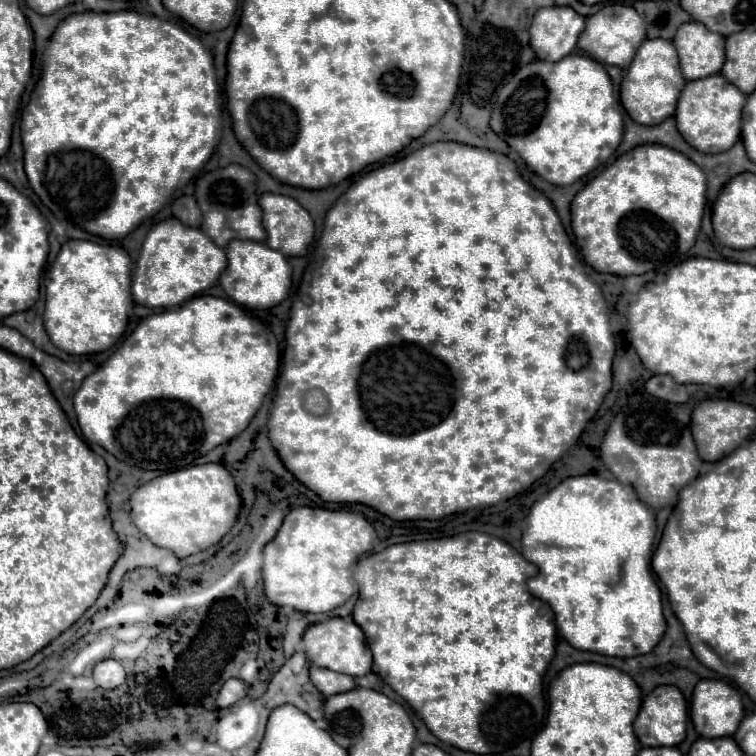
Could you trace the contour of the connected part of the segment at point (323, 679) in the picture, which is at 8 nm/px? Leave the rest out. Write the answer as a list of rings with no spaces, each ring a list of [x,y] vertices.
[[[311,664],[311,682],[317,686],[317,690],[325,698],[329,698],[331,694],[341,694],[341,692],[355,688],[353,676],[333,672],[333,670],[327,670],[327,668],[319,668],[315,664]]]

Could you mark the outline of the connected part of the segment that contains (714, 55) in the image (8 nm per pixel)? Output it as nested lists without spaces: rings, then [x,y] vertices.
[[[701,22],[681,24],[673,44],[679,52],[683,76],[687,80],[699,80],[719,74],[723,66],[723,42],[725,38],[721,34],[707,30]]]

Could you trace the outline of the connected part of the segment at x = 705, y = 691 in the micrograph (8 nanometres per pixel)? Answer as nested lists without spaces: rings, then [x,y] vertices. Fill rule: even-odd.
[[[701,680],[691,698],[691,722],[703,738],[733,736],[743,720],[739,692],[723,680]]]

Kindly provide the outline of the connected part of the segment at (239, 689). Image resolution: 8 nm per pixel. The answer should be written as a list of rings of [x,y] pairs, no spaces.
[[[229,678],[229,680],[221,686],[219,698],[217,698],[215,702],[217,702],[219,708],[229,708],[229,706],[233,706],[235,702],[239,702],[241,698],[245,698],[245,694],[247,694],[245,682],[241,682],[241,680],[237,680],[237,678]]]

